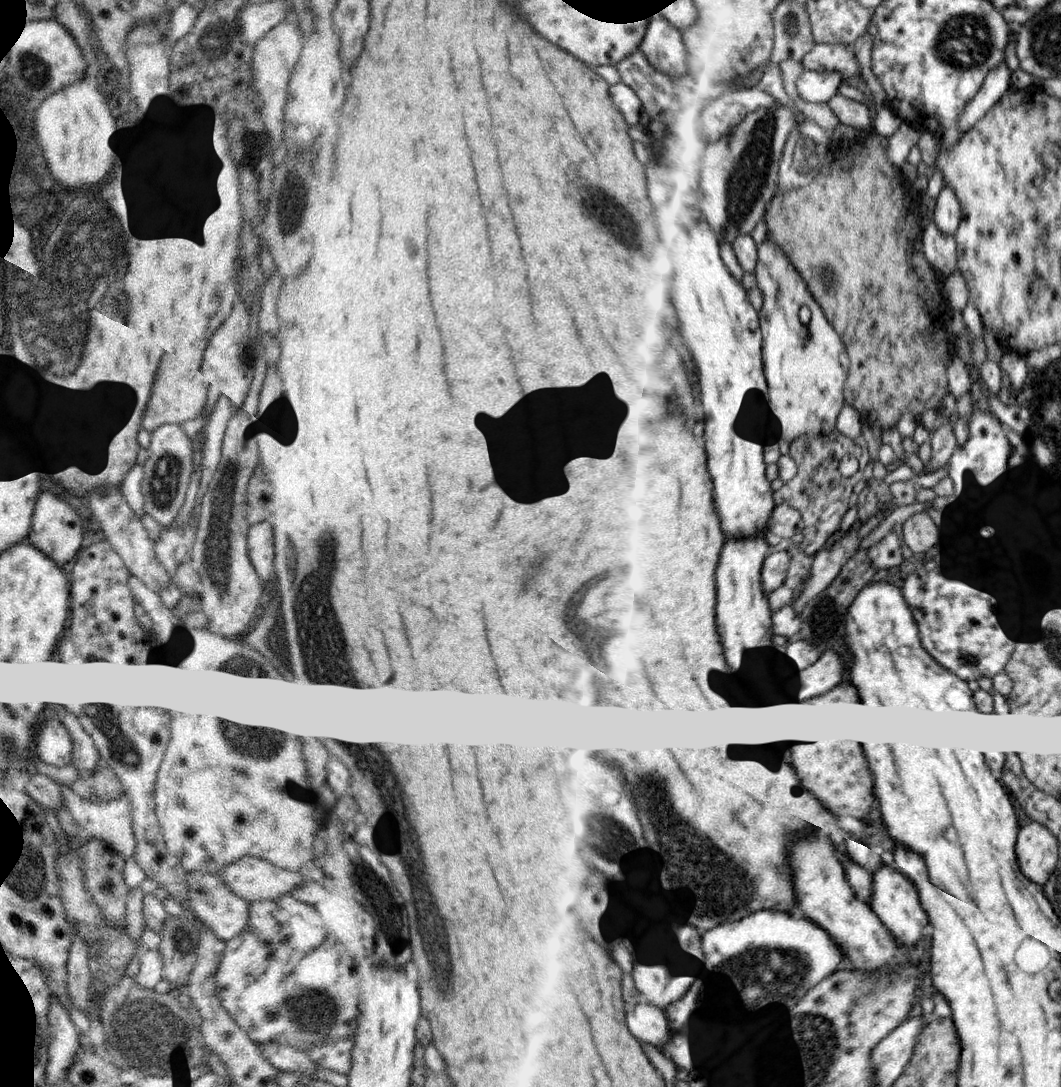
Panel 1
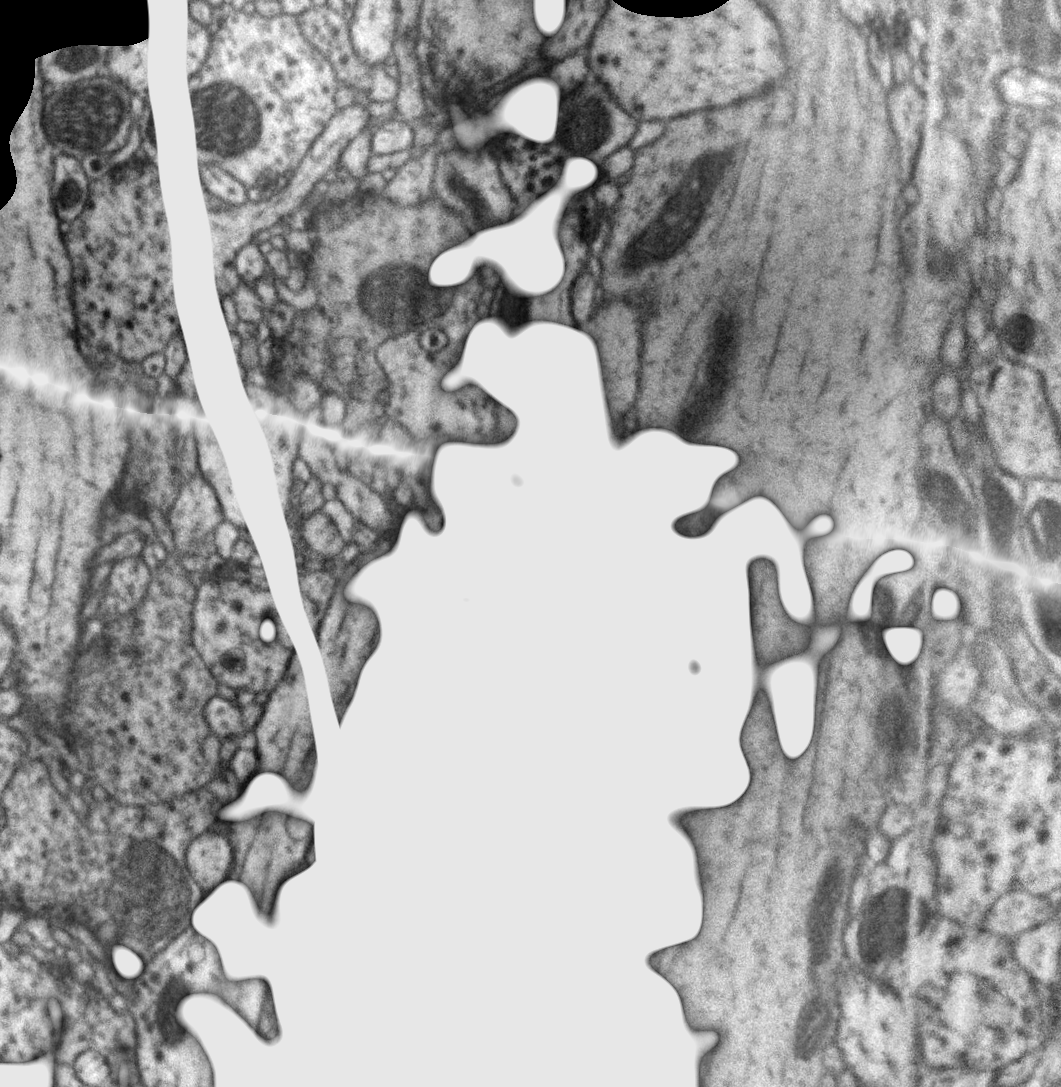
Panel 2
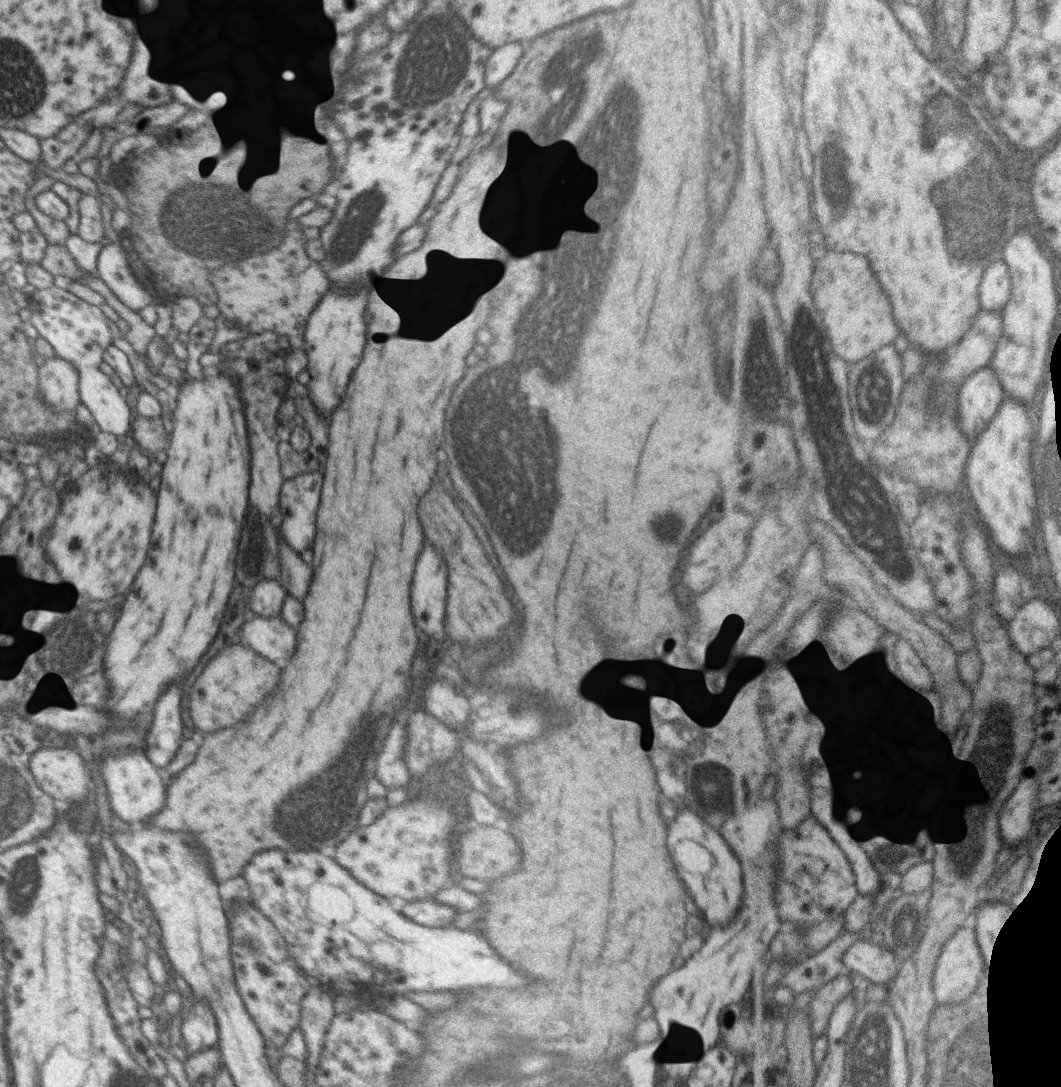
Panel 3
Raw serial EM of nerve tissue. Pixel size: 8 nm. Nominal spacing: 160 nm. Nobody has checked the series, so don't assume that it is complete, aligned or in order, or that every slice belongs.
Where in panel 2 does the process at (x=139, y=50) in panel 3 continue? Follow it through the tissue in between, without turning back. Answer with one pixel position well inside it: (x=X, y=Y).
(x=372, y=30)

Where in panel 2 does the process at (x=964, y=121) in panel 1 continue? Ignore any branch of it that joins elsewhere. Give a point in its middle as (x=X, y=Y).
(x=219, y=182)

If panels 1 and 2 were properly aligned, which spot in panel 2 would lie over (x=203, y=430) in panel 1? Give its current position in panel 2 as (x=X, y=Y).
(x=990, y=486)

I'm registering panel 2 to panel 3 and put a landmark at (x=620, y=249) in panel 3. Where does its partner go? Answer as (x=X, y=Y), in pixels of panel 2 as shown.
(x=777, y=339)

